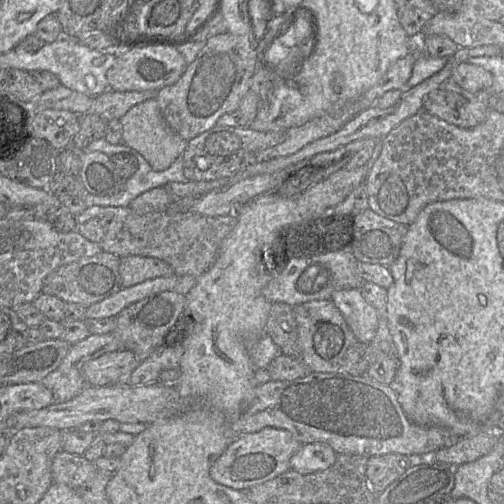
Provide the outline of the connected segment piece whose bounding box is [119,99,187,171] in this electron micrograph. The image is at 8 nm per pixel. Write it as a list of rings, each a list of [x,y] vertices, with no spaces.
[[[156,99],[135,105],[119,121],[122,127],[122,143],[141,154],[156,171],[166,170],[184,153],[187,141],[166,125]]]

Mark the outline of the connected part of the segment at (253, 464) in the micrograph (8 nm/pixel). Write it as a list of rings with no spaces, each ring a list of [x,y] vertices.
[[[266,427],[257,432],[240,435],[232,440],[222,455],[213,463],[210,476],[221,485],[234,490],[246,491],[289,471],[290,460],[302,445],[291,432],[274,427]]]

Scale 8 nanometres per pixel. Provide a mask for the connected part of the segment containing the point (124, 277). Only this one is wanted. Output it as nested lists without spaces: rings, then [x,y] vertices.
[[[136,255],[120,258],[119,273],[122,288],[175,274],[172,266],[161,259]]]

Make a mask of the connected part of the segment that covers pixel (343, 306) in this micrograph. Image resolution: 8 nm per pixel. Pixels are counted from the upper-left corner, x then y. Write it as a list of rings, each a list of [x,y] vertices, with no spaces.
[[[361,289],[336,291],[330,300],[360,342],[369,342],[374,338],[378,327],[378,312],[364,299]]]

